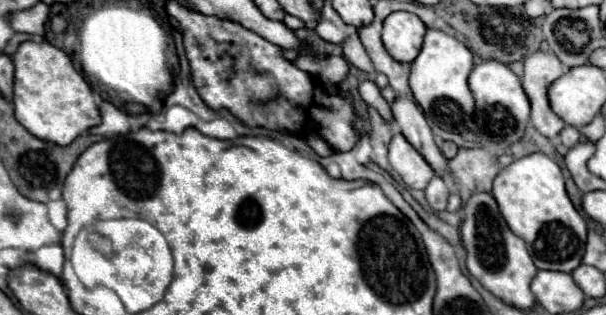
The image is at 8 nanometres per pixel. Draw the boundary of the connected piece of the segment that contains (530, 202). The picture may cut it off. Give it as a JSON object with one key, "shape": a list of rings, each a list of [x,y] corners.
{"shape":[[[543,153],[515,159],[493,179],[491,193],[509,229],[525,239],[537,269],[571,273],[581,263],[587,243],[587,225],[567,197],[561,169],[553,159]]]}

